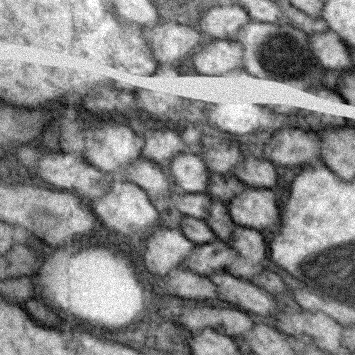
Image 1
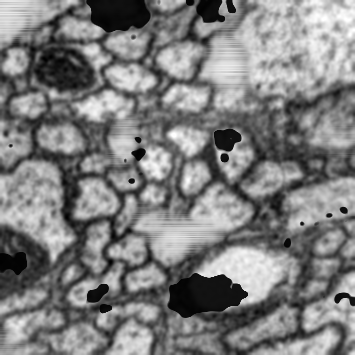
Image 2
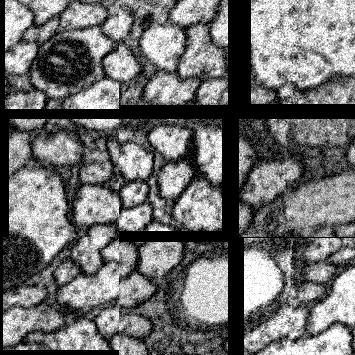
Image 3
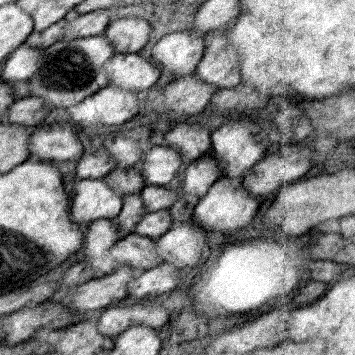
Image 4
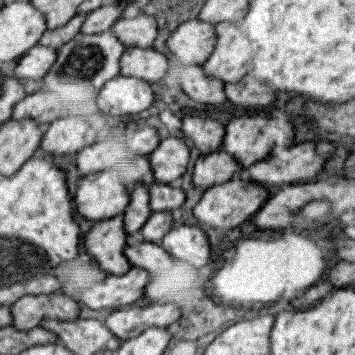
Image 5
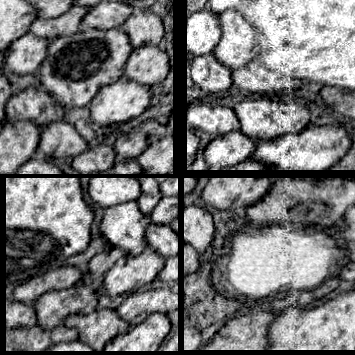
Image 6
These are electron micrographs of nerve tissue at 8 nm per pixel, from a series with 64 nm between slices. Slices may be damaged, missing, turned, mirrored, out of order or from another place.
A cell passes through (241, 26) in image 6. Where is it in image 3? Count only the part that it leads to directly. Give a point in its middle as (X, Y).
(202, 59)

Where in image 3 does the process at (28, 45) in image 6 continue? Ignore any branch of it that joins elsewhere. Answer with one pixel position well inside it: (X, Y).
(16, 61)

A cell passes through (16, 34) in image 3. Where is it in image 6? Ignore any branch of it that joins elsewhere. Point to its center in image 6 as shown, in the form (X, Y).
(3, 16)

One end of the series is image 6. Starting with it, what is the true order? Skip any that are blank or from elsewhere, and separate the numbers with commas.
6, 5, 1, 4, 2, 3

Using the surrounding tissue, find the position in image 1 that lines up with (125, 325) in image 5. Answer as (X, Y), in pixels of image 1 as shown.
(229, 322)

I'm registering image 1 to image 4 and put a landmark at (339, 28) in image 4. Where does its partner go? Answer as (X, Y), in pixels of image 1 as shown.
(16, 22)

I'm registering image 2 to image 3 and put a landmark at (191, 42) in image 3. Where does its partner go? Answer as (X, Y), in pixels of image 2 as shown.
(205, 56)

